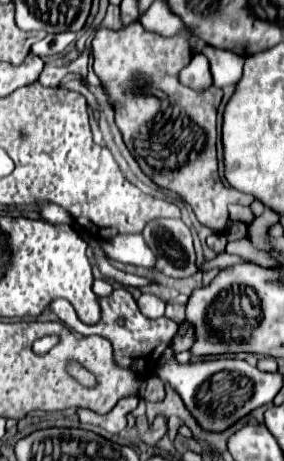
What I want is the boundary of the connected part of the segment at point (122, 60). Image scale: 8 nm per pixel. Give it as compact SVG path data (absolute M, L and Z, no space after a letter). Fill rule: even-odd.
M139 21L119 31L99 27L91 43L91 49L95 57L95 63L93 63L95 75L101 79L101 85L107 91L109 101L115 109L115 125L121 131L127 149L131 151L131 155L135 157L143 173L153 183L177 193L187 205L191 205L201 225L207 225L215 233L221 233L229 219L227 205L233 199L237 201L237 195L231 195L229 199L229 189L219 179L219 165L217 165L217 151L215 151L215 137L217 137L215 119L217 119L217 107L221 103L223 91L217 87L211 87L205 93L193 93L193 89L185 89L177 81L177 73L193 57L193 51L189 47L189 41L185 39L185 33L179 33L175 37L163 37L159 33L143 29Z

